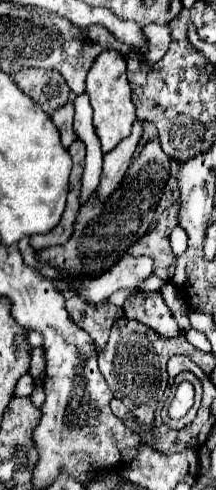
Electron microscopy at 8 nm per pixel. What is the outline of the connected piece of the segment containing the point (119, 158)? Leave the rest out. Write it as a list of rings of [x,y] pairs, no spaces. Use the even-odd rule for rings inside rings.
[[[137,121],[133,125],[133,131],[127,139],[123,139],[113,151],[103,155],[103,173],[101,173],[101,183],[97,189],[97,199],[107,201],[109,195],[119,187],[131,159],[135,153],[135,147],[141,139],[141,123]]]

